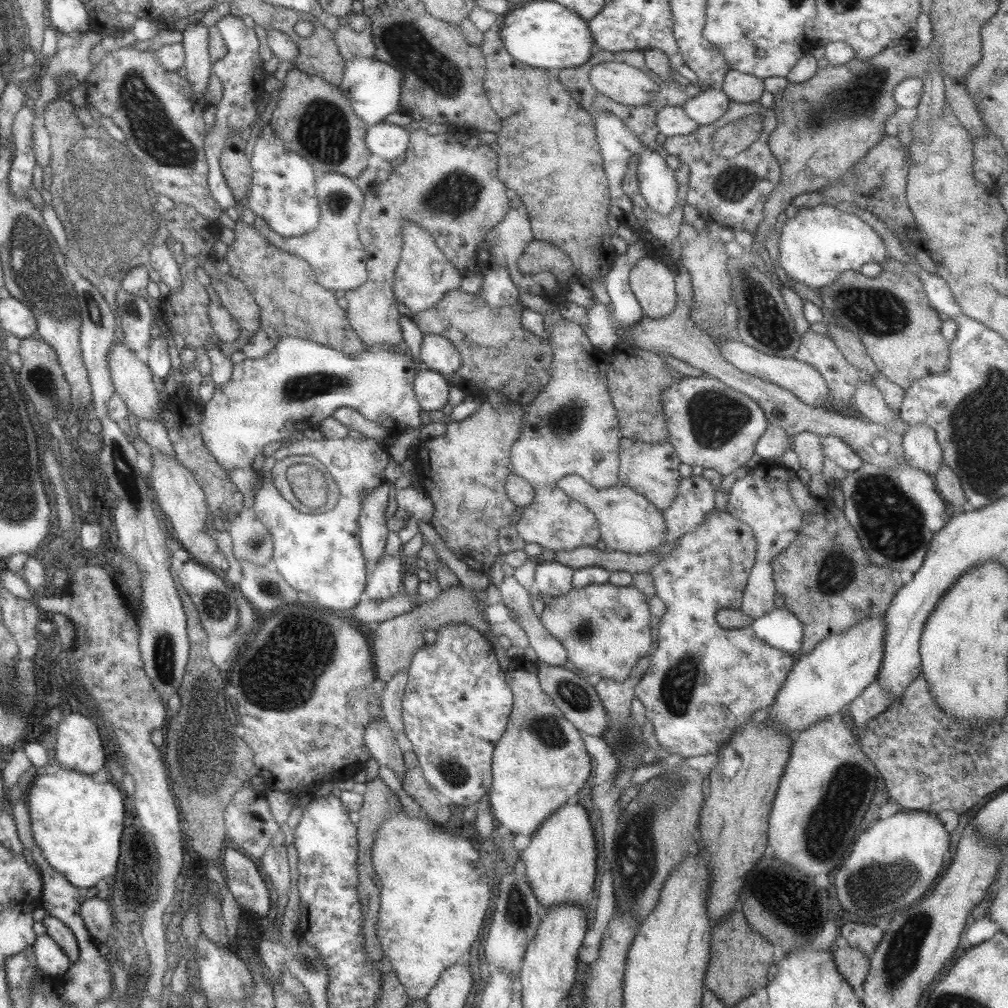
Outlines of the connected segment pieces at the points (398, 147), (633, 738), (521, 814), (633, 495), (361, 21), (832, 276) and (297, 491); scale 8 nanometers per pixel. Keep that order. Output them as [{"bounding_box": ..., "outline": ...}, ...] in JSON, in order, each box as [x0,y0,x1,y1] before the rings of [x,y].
[{"bounding_box":[365,121,408,162],"outline":[[[381,121],[366,128],[365,144],[371,154],[380,156],[383,162],[390,161],[404,154],[408,133],[406,127]]]},{"bounding_box":[593,655,649,772],"outline":[[[643,655],[640,659],[637,659],[633,669],[629,672],[629,675],[620,684],[613,680],[606,680],[602,677],[595,677],[593,679],[593,686],[595,693],[598,694],[599,701],[603,704],[603,708],[607,711],[607,728],[603,730],[603,735],[599,738],[617,752],[617,762],[623,766],[623,772],[625,770],[631,770],[636,768],[639,764],[644,763],[647,760],[647,746],[641,738],[641,729],[635,720],[631,718],[631,700],[634,698],[634,687],[637,682],[643,677],[643,674],[647,671],[649,666],[648,655]]]},{"bounding_box":[487,657,591,836],"outline":[[[520,657],[511,659],[507,672],[504,673],[505,682],[513,693],[513,703],[503,735],[492,752],[492,782],[487,795],[493,817],[500,826],[510,830],[510,836],[533,836],[533,832],[545,818],[574,799],[591,774],[589,755],[579,737],[580,732],[553,705],[548,694],[540,690],[537,672],[537,665]]]},{"bounding_box":[555,475,667,554],"outline":[[[577,475],[563,476],[555,485],[570,499],[581,503],[594,514],[599,524],[600,539],[606,544],[608,550],[643,554],[652,552],[653,548],[663,544],[667,533],[665,520],[661,511],[657,510],[641,493],[619,482],[607,489],[597,489]]]},{"bounding_box":[334,13,374,60],"outline":[[[351,13],[343,25],[334,32],[339,54],[344,60],[353,57],[373,57],[374,44],[371,38],[371,19],[361,13]]]},{"bounding_box":[776,204,887,290],"outline":[[[823,204],[799,208],[797,214],[780,225],[778,234],[779,257],[776,262],[790,280],[815,290],[831,284],[844,271],[859,271],[863,264],[879,264],[887,257],[882,238],[864,221]]]},{"bounding_box":[286,463,328,508],"outline":[[[305,463],[292,464],[286,468],[286,477],[292,493],[301,504],[317,508],[328,500],[325,476],[314,466]]]}]

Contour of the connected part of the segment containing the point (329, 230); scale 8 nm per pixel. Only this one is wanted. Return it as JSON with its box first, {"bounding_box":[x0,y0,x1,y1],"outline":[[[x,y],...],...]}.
{"bounding_box":[252,172,368,294],"outline":[[[338,172],[318,174],[313,188],[320,216],[317,227],[312,232],[297,237],[281,237],[273,233],[259,216],[256,216],[252,227],[281,251],[305,260],[323,288],[342,294],[363,284],[368,276],[366,270],[368,256],[357,235],[364,194],[359,191],[354,181]]]}

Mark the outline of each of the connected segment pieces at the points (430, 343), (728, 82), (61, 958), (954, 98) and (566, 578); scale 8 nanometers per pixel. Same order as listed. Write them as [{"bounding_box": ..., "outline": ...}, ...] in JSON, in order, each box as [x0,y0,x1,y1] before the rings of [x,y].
[{"bounding_box":[419,334,461,378],"outline":[[[425,334],[420,344],[419,361],[423,368],[438,372],[446,378],[453,378],[454,372],[461,366],[461,355],[443,336]]]},{"bounding_box":[721,69,763,103],"outline":[[[729,69],[723,77],[721,88],[730,101],[752,103],[759,100],[763,93],[763,80],[738,70]]]},{"bounding_box":[32,933,71,976],"outline":[[[47,933],[36,936],[32,948],[35,964],[44,975],[64,976],[71,966],[66,954]]]},{"bounding_box":[943,76,987,138],"outline":[[[943,76],[943,86],[945,88],[944,100],[957,120],[970,134],[983,138],[987,128],[980,119],[976,104],[965,86],[948,76]]]},{"bounding_box":[534,561,573,597],"outline":[[[538,561],[534,570],[534,591],[556,597],[569,592],[572,587],[573,569],[559,562]]]}]

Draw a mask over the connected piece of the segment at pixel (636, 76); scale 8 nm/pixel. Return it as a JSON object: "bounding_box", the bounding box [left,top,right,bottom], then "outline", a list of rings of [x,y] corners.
{"bounding_box":[589,62,659,106],"outline":[[[603,62],[590,68],[589,82],[599,94],[625,106],[649,103],[659,86],[645,72],[623,62]]]}

